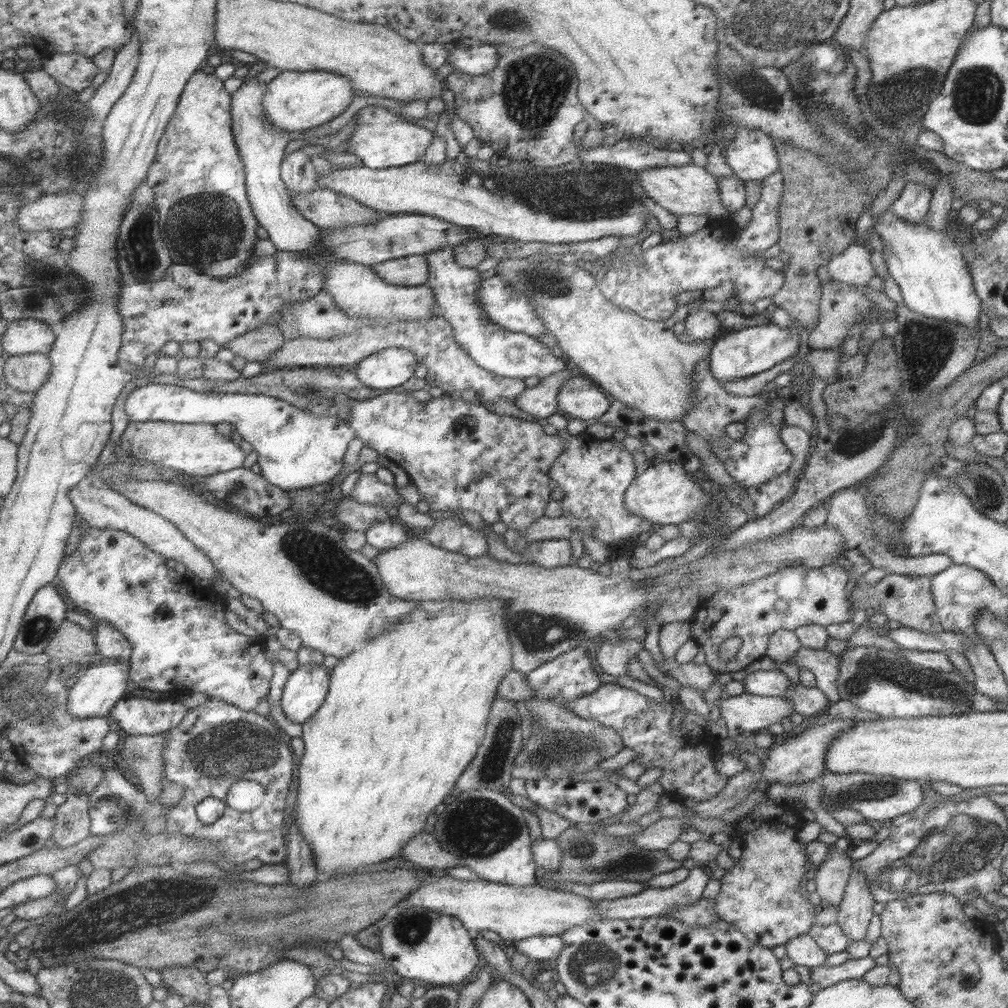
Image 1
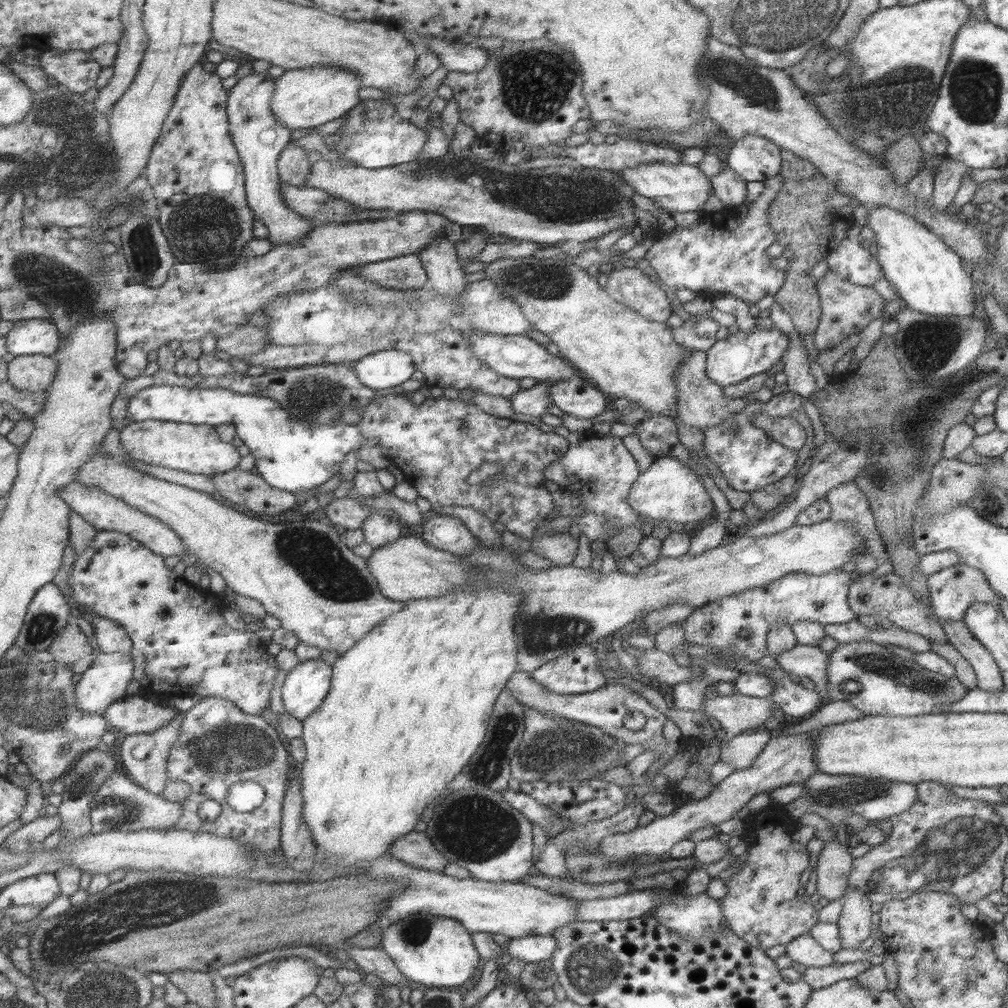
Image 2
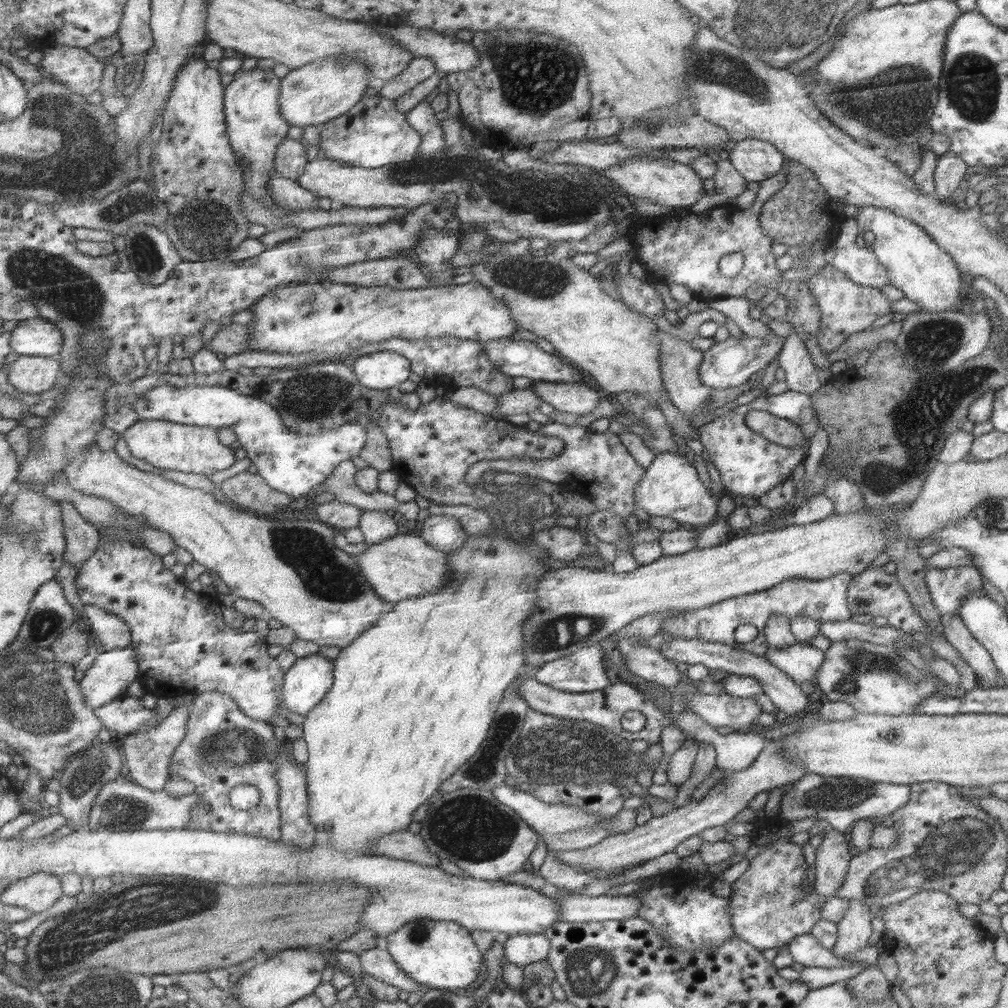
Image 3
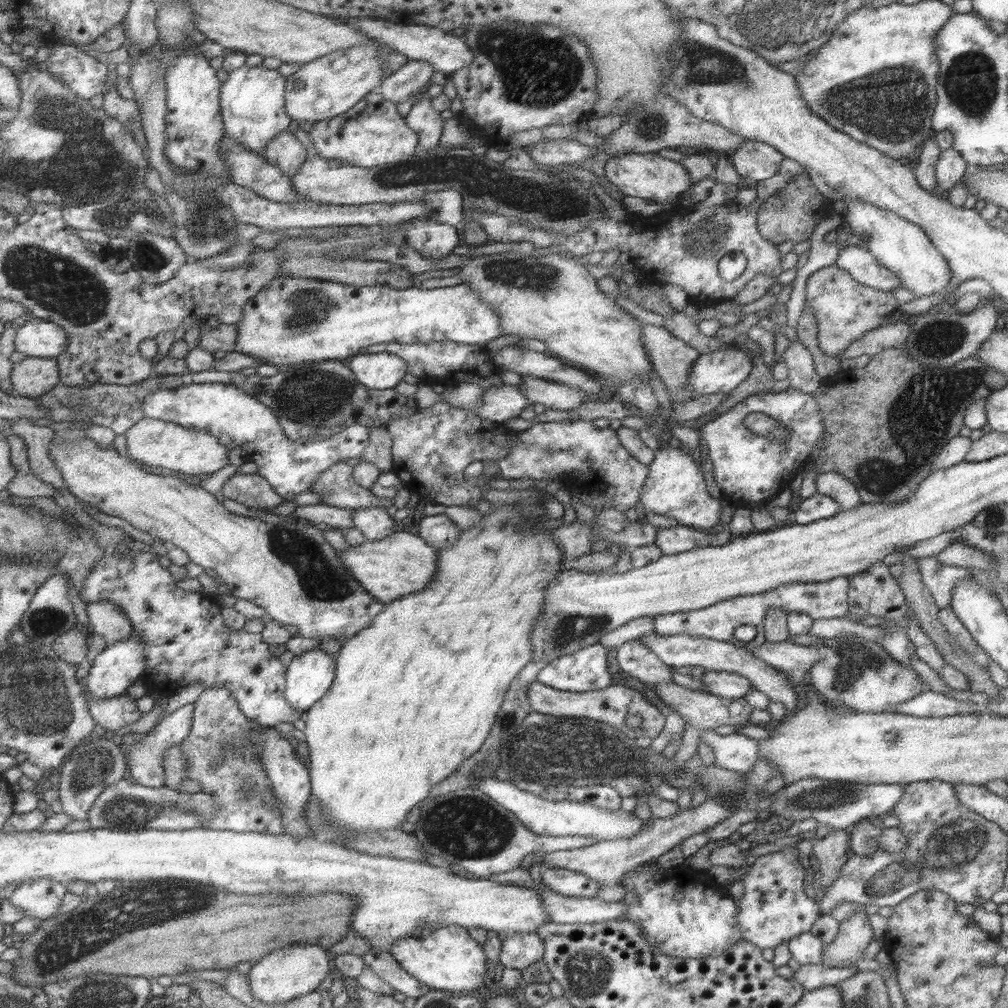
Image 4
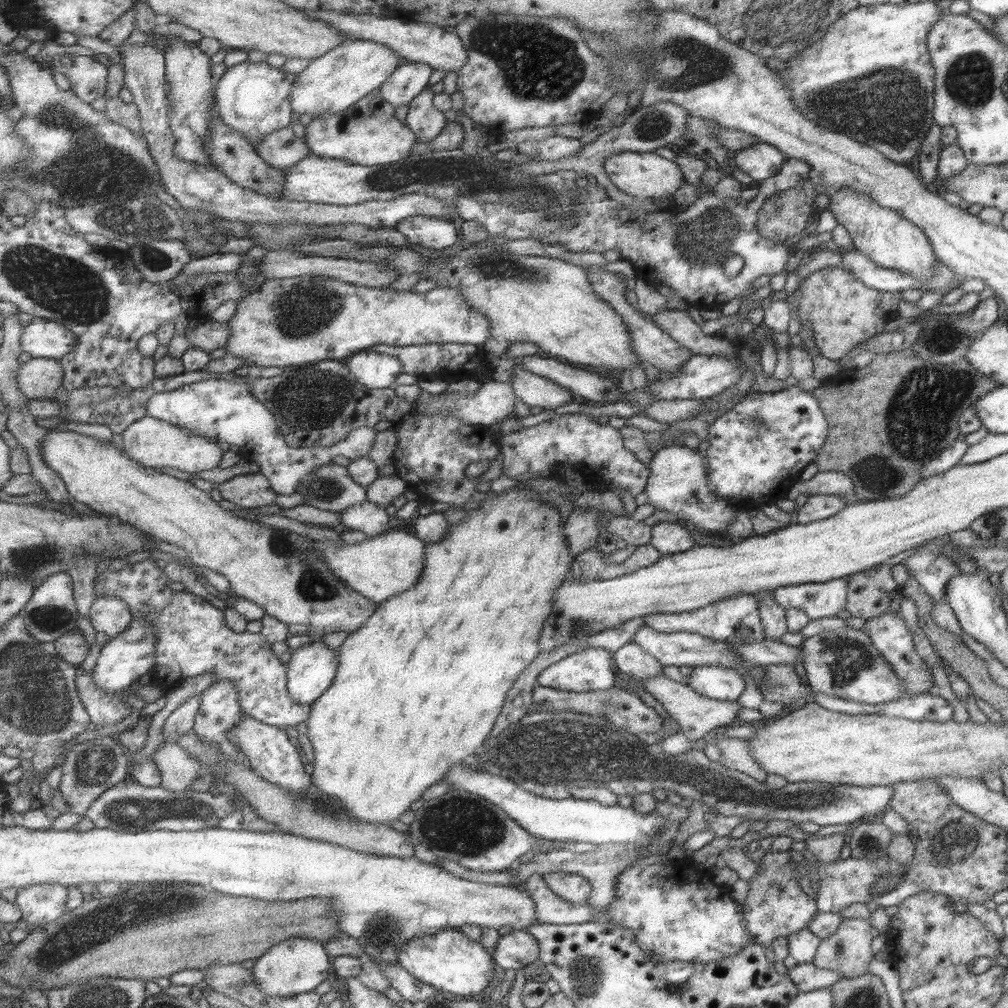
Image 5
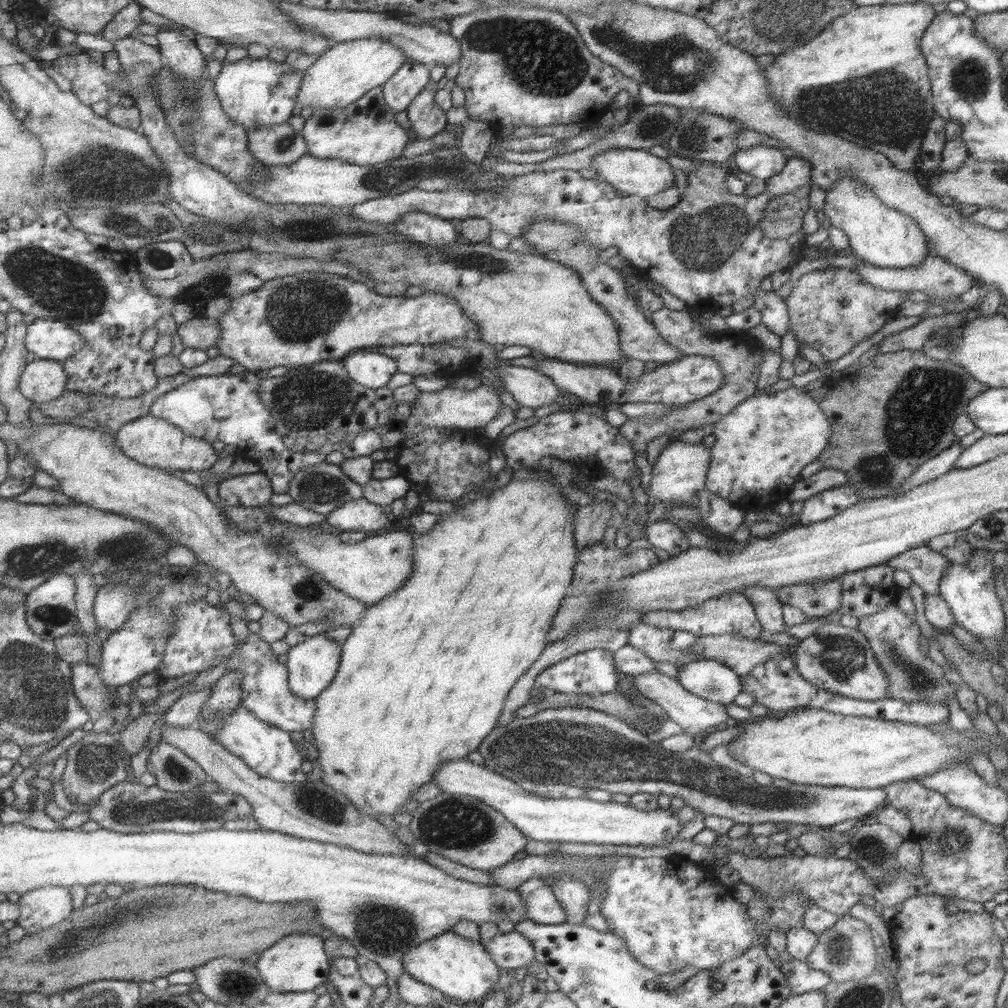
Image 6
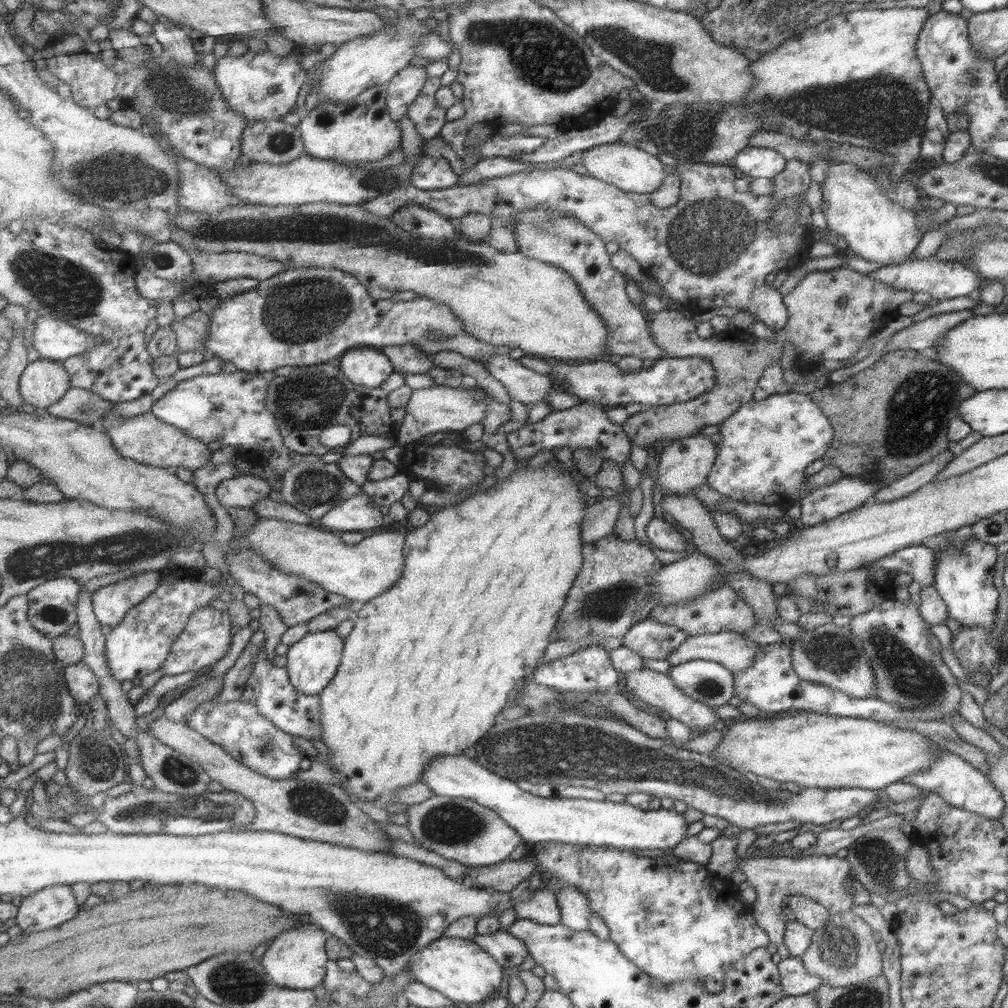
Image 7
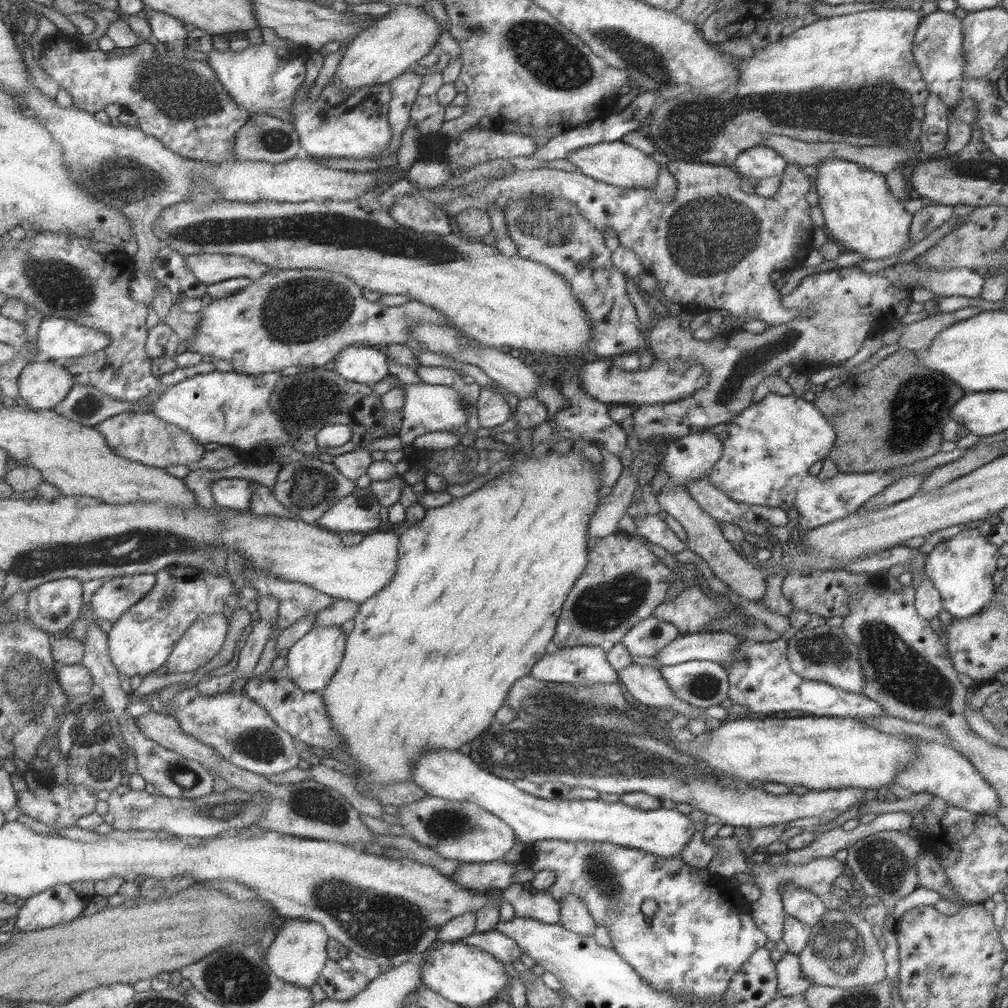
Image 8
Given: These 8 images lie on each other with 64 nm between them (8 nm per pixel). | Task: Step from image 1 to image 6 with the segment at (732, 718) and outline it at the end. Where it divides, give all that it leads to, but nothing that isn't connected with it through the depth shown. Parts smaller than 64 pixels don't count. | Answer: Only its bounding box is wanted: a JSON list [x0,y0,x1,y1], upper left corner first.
[633,670,730,735]

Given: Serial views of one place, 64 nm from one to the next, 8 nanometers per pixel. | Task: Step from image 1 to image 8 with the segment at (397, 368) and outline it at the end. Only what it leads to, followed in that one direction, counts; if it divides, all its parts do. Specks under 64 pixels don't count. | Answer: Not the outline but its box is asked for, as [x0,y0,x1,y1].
[332,343,390,386]

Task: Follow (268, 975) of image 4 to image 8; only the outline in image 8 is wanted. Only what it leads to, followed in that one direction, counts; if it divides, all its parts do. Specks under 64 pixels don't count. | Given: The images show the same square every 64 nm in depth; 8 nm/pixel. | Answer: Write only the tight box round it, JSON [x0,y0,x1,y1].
[267,919,330,988]

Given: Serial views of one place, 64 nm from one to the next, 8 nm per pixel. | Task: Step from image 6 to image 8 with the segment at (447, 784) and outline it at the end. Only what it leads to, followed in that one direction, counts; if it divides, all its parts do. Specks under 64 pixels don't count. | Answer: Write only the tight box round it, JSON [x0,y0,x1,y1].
[411,749,694,858]

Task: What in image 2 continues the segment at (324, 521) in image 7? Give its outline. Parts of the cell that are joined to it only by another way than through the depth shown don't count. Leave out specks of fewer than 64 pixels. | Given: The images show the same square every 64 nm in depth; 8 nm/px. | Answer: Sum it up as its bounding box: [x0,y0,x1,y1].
[362,512,404,549]

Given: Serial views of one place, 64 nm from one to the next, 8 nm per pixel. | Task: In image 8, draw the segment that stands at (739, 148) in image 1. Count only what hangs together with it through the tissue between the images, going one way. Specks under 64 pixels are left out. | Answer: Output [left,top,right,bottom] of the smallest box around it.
[733,146,787,179]

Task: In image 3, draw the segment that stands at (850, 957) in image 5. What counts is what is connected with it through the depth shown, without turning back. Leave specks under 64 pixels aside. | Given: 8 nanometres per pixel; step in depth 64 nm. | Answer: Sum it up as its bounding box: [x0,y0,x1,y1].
[831,900,871,960]

